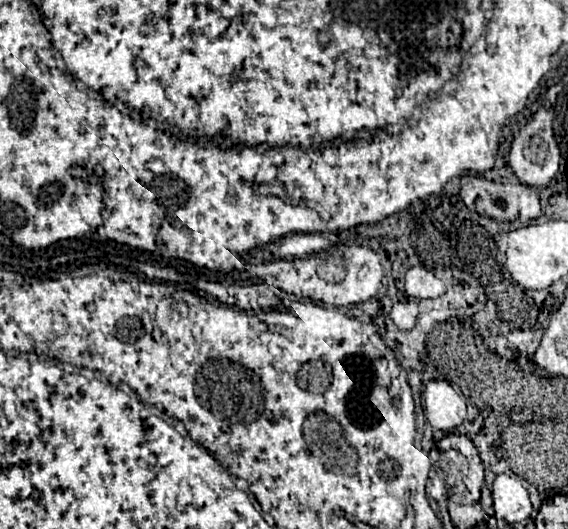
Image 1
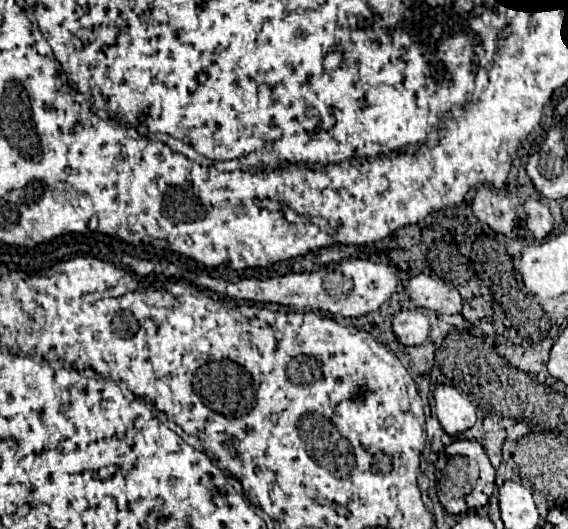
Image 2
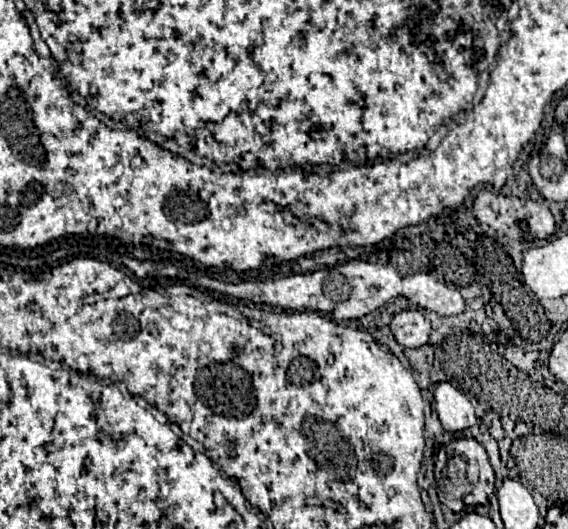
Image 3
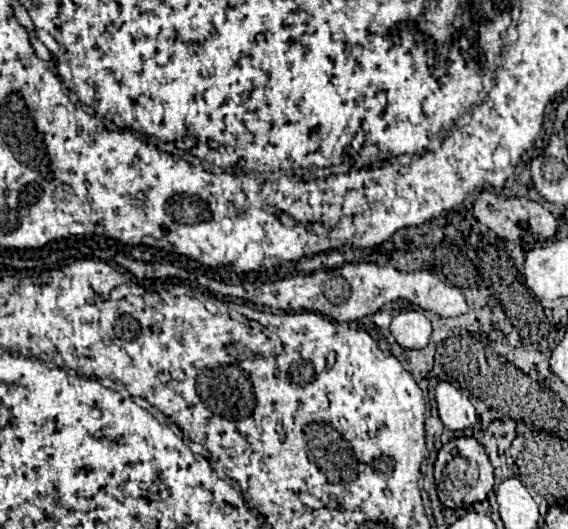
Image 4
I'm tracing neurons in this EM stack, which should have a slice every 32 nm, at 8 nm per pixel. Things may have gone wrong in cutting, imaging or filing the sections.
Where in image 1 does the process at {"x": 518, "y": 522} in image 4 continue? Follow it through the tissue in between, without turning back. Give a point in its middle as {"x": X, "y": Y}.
{"x": 511, "y": 503}

